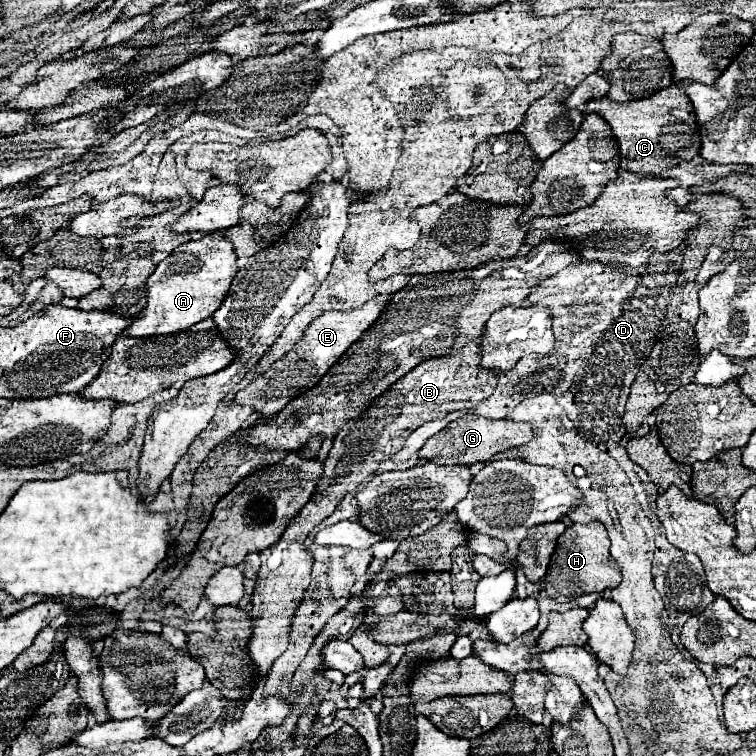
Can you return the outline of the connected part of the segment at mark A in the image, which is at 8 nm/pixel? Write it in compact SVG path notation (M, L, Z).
M208 233L200 241L188 241L176 247L146 281L146 307L132 319L122 335L150 337L168 335L210 317L224 301L230 281L236 275L236 255L232 243L222 233Z

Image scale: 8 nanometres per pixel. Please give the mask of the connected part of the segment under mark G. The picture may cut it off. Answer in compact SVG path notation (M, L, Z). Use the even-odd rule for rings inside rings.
M466 413L458 421L452 421L440 433L430 437L422 449L420 459L432 461L436 465L472 465L478 461L488 461L490 455L498 451L506 451L512 447L520 447L532 439L532 425L530 423L516 423L516 421L492 421L480 415Z

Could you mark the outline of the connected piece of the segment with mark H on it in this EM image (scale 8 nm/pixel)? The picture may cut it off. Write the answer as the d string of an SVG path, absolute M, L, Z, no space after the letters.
M590 521L586 525L574 523L572 527L568 527L562 533L560 541L556 543L556 549L552 553L552 561L544 579L548 597L564 603L584 593L604 591L604 587L618 585L622 575L620 575L620 569L610 561L608 549L610 549L610 539L608 539L606 527L600 521Z

